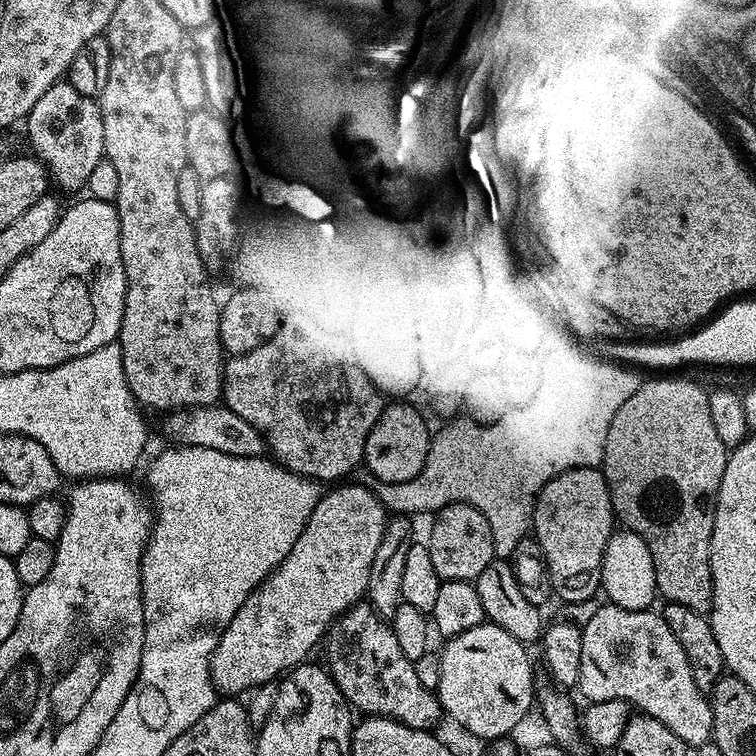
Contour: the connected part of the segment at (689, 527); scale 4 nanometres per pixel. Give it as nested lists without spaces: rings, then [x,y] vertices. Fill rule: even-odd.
[[[692,380],[641,383],[617,414],[604,451],[602,471],[612,495],[615,515],[625,529],[637,532],[649,544],[657,576],[657,593],[669,604],[690,606],[690,610],[705,614],[712,611],[712,535],[716,500],[720,497],[729,455],[730,449],[715,429],[708,392]]]

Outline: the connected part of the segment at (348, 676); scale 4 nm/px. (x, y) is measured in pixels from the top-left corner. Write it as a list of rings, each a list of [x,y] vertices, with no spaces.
[[[361,602],[342,613],[326,633],[327,644],[327,671],[357,713],[364,712],[360,714],[365,717],[388,716],[411,728],[425,730],[435,729],[435,724],[442,720],[436,693],[418,682],[415,663],[402,654],[389,621],[382,619],[371,604]]]

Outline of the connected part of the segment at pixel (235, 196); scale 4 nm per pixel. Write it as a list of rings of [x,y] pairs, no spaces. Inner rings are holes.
[[[207,110],[189,111],[184,118],[184,158],[200,185],[200,209],[194,217],[196,250],[208,266],[218,263],[224,255],[227,257],[237,239],[236,219],[240,216],[240,199],[245,188],[242,165],[230,137],[229,125],[224,123],[221,117]]]

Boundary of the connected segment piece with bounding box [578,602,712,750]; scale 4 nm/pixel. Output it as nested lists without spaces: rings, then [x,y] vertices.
[[[608,602],[599,608],[594,618],[582,625],[582,670],[578,692],[588,702],[626,700],[633,709],[662,722],[662,726],[698,750],[712,739],[712,705],[706,693],[698,690],[698,682],[694,682],[694,674],[690,674],[690,662],[686,662],[686,653],[678,646],[678,638],[674,638],[670,626],[666,626],[663,615],[656,613],[655,616],[653,612],[631,612]]]

